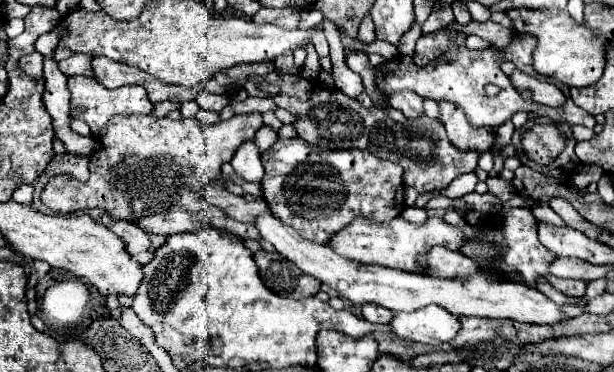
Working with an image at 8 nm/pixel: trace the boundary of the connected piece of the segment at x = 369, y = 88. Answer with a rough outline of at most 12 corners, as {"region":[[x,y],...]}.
{"region":[[351,52],[345,62],[361,76],[365,92],[375,98],[373,66],[367,54]]}

